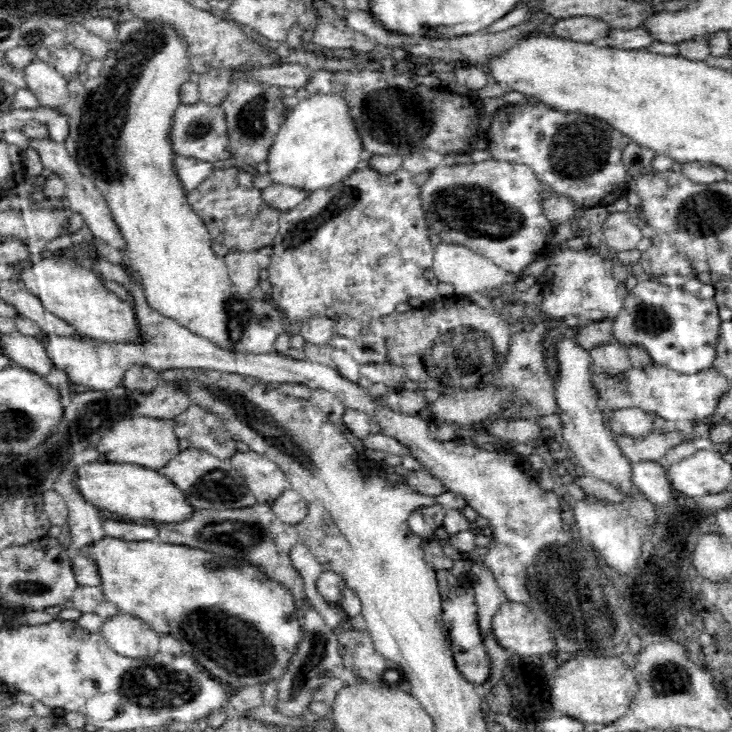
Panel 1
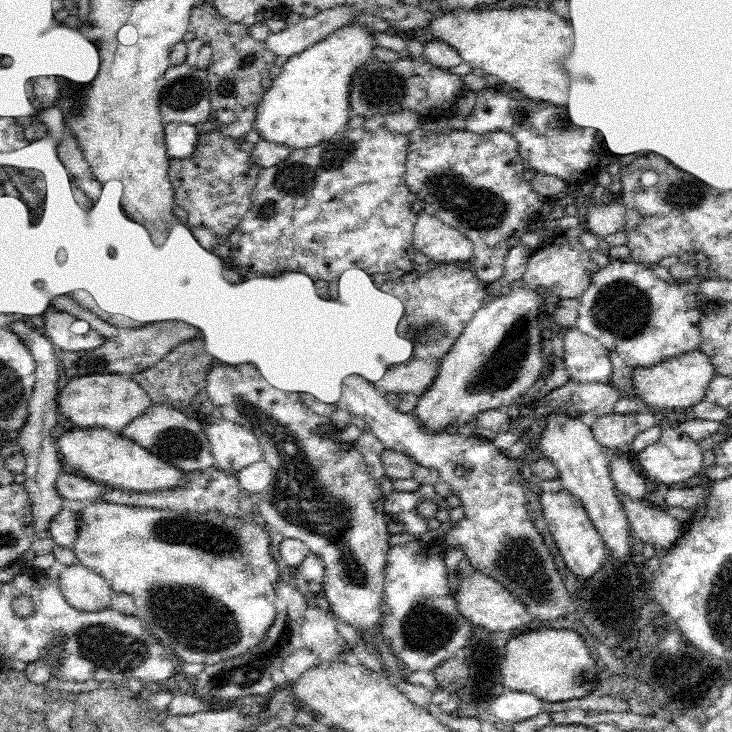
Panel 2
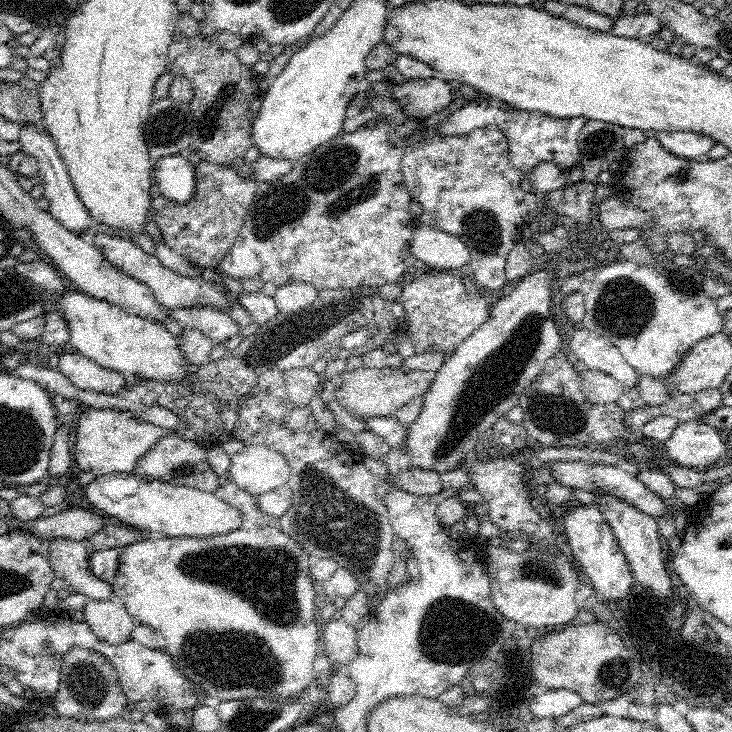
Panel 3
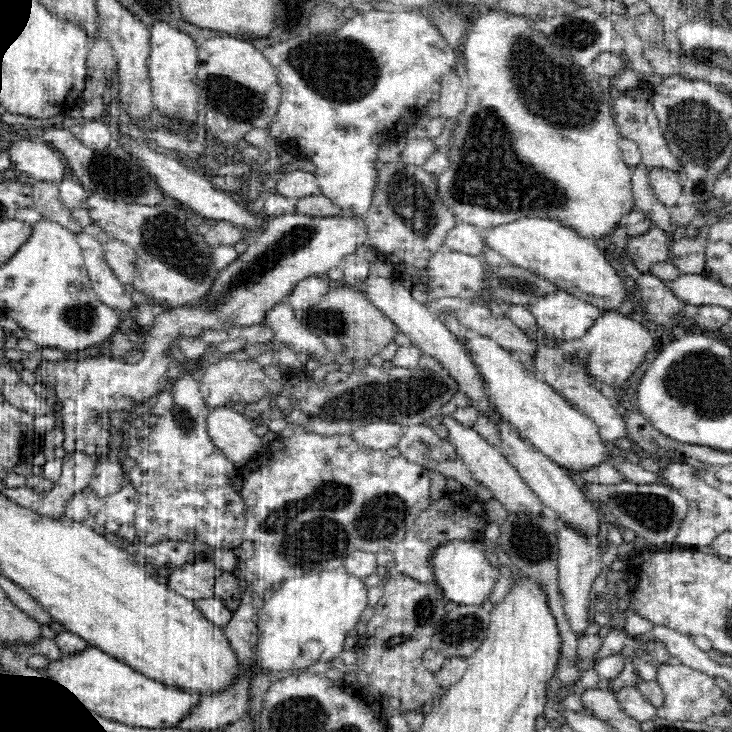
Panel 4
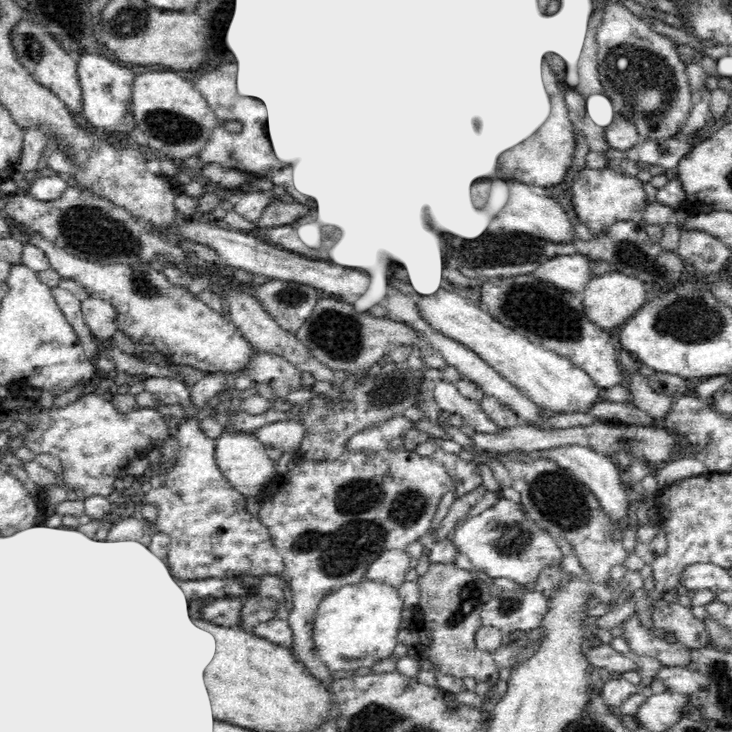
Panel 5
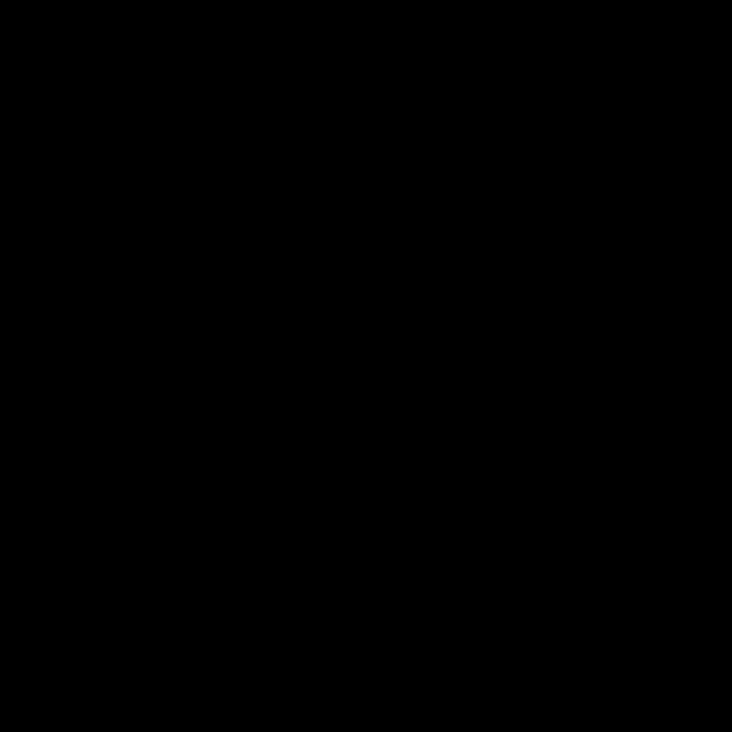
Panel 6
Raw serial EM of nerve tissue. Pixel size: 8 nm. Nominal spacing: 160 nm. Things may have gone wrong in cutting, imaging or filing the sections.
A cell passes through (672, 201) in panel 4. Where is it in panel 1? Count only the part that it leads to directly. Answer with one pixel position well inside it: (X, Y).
(130, 637)

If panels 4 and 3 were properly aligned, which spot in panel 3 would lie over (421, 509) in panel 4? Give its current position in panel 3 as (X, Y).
(241, 233)

